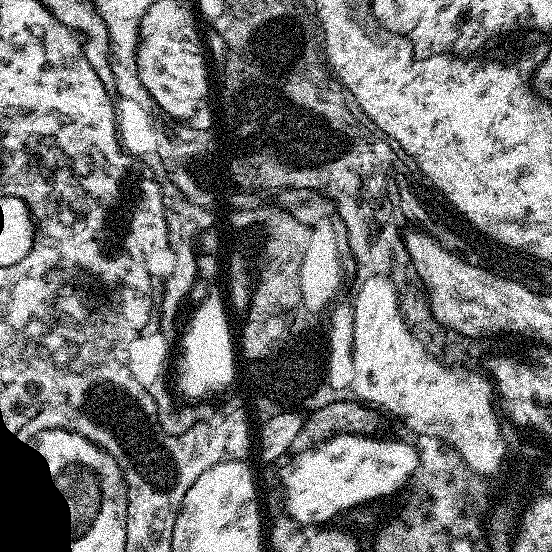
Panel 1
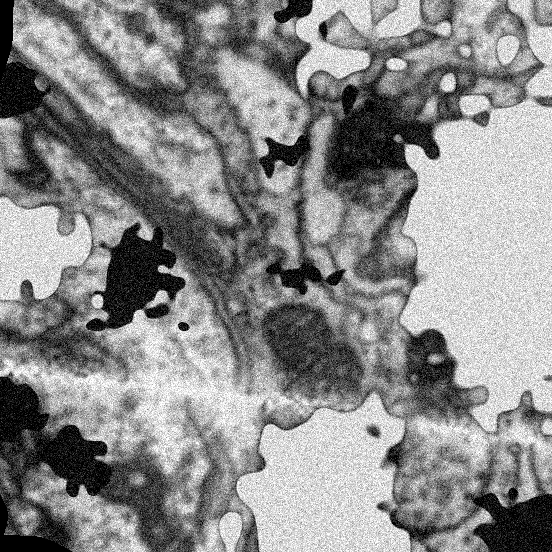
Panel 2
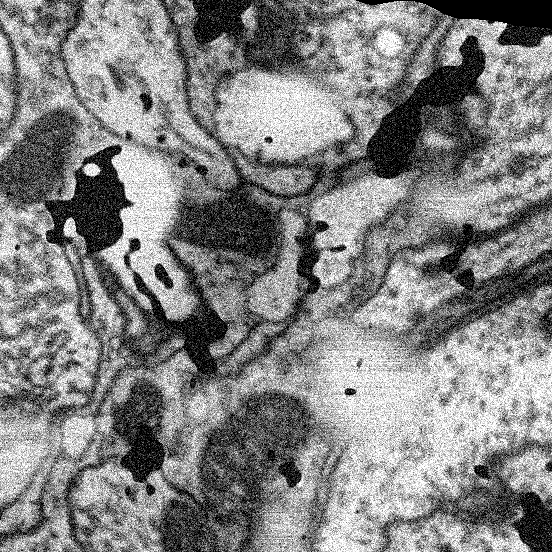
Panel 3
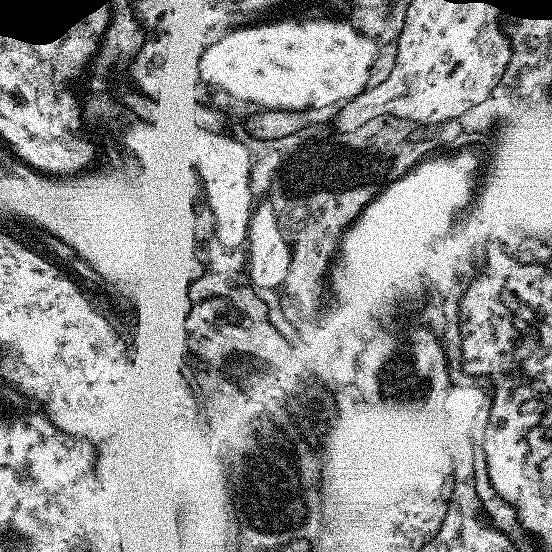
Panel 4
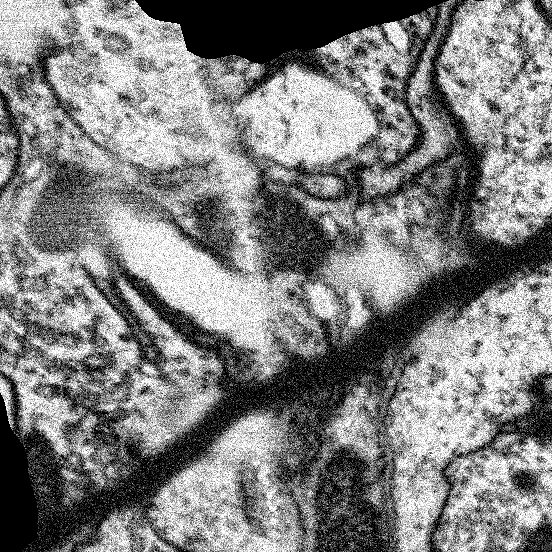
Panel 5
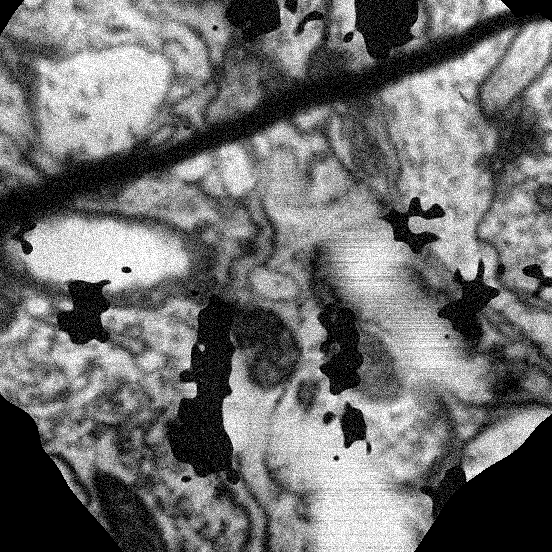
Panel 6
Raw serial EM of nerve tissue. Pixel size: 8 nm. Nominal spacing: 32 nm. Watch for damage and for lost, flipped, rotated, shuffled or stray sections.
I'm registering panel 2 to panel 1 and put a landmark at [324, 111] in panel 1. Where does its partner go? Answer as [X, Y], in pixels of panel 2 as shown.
[270, 377]

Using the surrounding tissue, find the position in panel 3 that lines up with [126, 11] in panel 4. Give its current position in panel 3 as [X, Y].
[410, 66]

